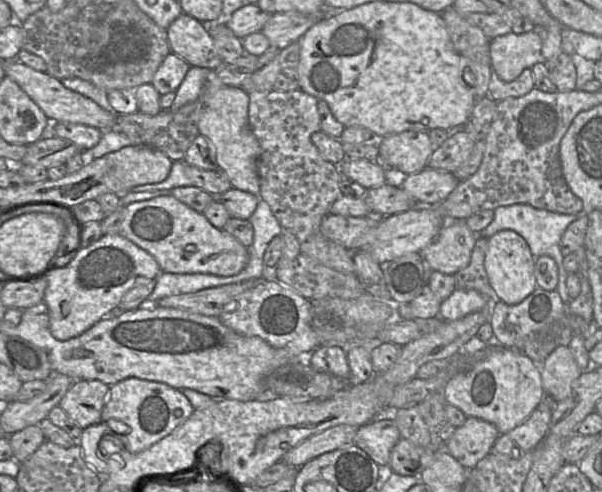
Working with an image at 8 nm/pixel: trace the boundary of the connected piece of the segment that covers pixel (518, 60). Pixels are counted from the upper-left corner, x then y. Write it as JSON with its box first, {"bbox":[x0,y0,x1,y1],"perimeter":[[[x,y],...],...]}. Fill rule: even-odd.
{"bbox":[490,29,542,82],"perimeter":[[[539,29],[522,34],[510,32],[490,39],[492,70],[505,82],[515,80],[524,69],[542,61],[542,44]]]}

